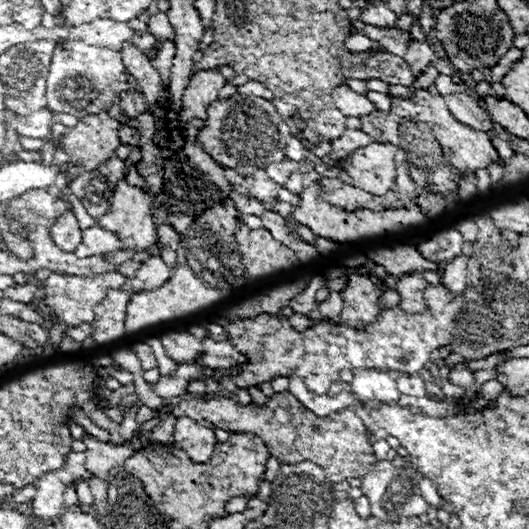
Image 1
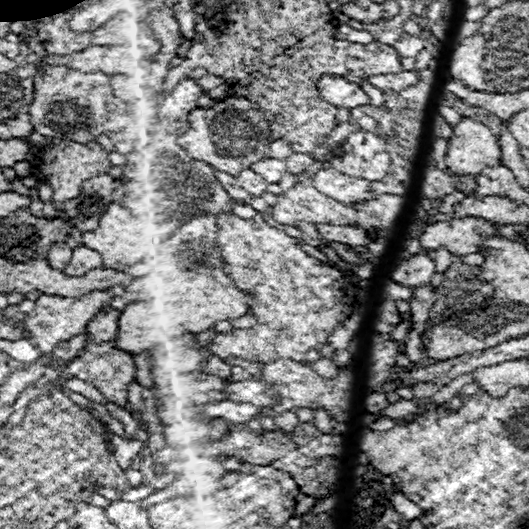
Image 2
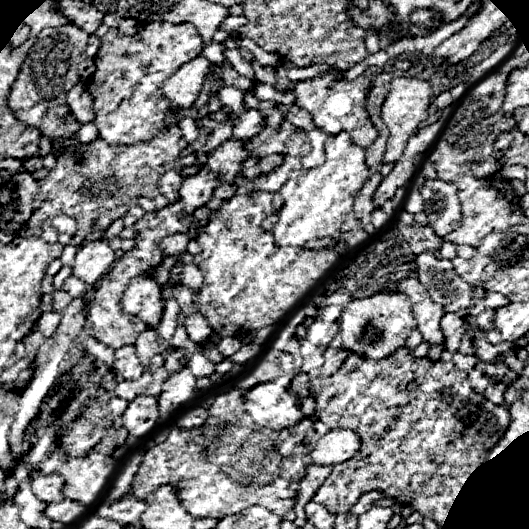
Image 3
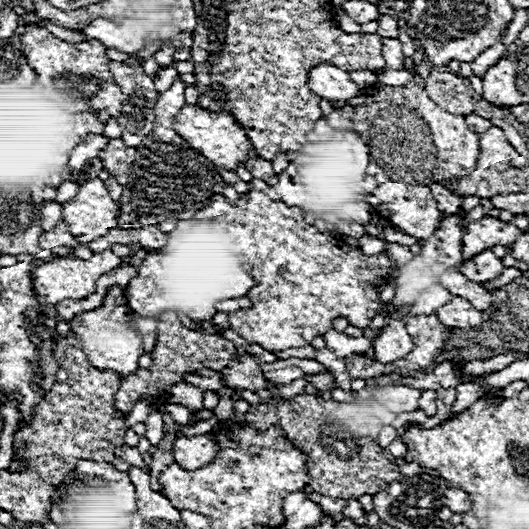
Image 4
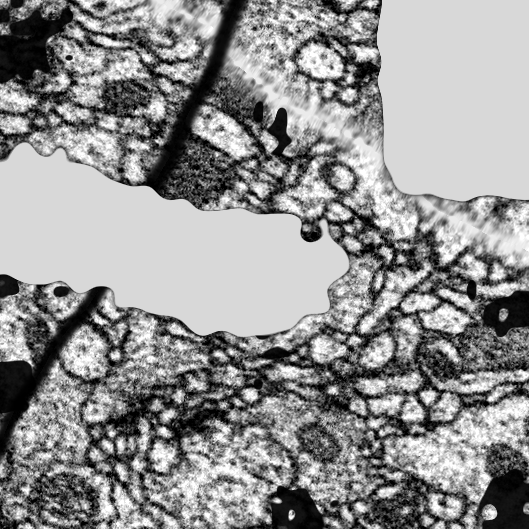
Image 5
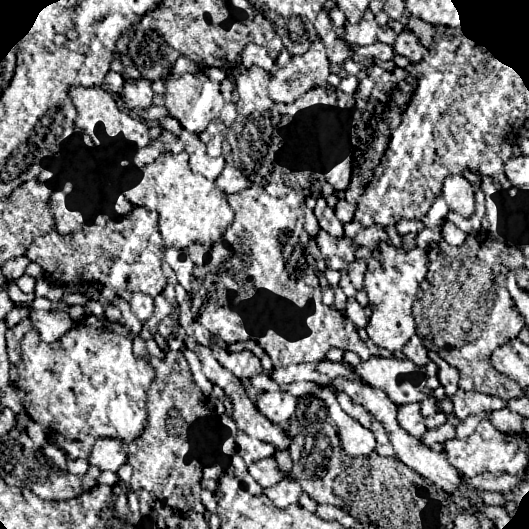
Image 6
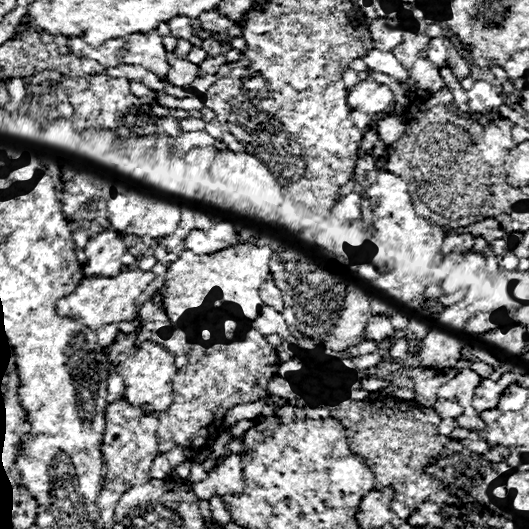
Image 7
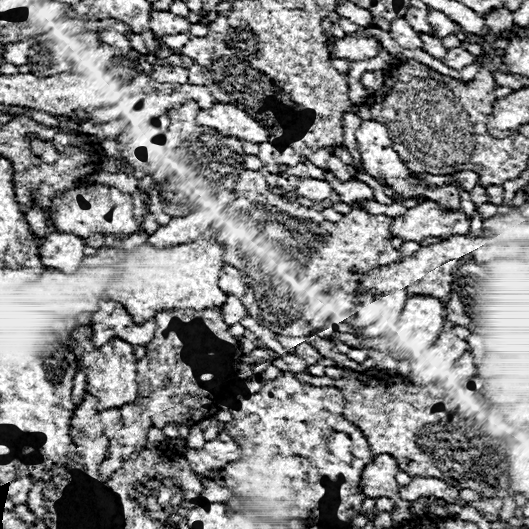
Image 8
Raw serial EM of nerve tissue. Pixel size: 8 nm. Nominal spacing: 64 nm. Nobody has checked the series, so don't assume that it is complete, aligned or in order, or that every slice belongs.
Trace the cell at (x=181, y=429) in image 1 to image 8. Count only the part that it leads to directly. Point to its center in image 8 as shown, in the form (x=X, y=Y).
(x=214, y=456)

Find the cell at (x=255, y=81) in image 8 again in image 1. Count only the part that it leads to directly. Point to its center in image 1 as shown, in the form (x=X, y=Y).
(x=289, y=34)

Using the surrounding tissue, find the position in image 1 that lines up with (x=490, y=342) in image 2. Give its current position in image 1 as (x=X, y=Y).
(x=521, y=332)

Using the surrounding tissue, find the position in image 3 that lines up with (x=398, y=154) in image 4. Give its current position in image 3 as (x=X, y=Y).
(x=234, y=443)

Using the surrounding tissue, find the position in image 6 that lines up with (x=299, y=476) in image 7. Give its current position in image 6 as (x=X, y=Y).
(x=92, y=377)

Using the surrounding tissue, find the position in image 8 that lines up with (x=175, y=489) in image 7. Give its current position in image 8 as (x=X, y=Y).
(x=173, y=458)

